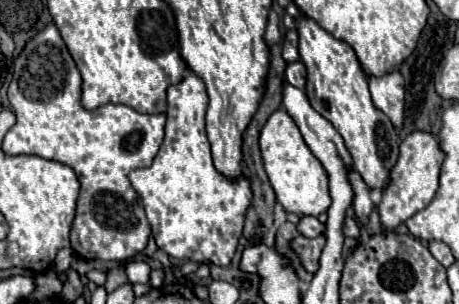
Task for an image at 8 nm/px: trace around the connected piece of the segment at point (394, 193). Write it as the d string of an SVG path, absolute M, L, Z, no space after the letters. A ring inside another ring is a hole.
M416 131L400 143L400 157L396 165L390 169L390 181L382 189L382 201L376 205L382 229L392 231L400 227L414 213L418 213L422 207L426 207L434 199L438 189L440 167L442 167L442 151L438 147L436 137L432 137L430 133Z

